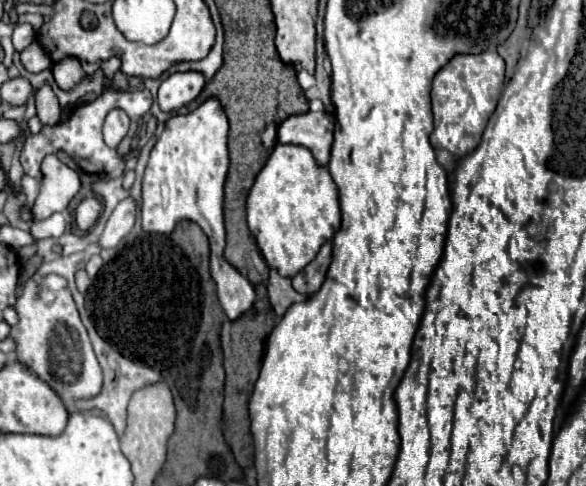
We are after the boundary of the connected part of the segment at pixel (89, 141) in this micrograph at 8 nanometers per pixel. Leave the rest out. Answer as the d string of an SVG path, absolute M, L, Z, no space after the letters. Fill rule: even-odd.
M115 87L105 89L95 101L79 105L71 117L67 121L61 121L57 125L45 125L41 129L39 135L31 137L25 135L23 137L23 149L21 149L21 165L25 175L41 181L41 161L47 153L57 153L57 151L65 151L73 161L77 161L77 165L81 169L85 169L85 173L97 173L97 175L109 175L109 177L121 177L125 171L125 155L131 151L133 135L137 131L137 121L139 117L143 117L151 107L151 93L143 91L119 91ZM111 109L123 109L129 119L131 119L131 127L129 133L123 137L121 145L117 145L115 149L107 147L103 139L103 122L107 113Z

